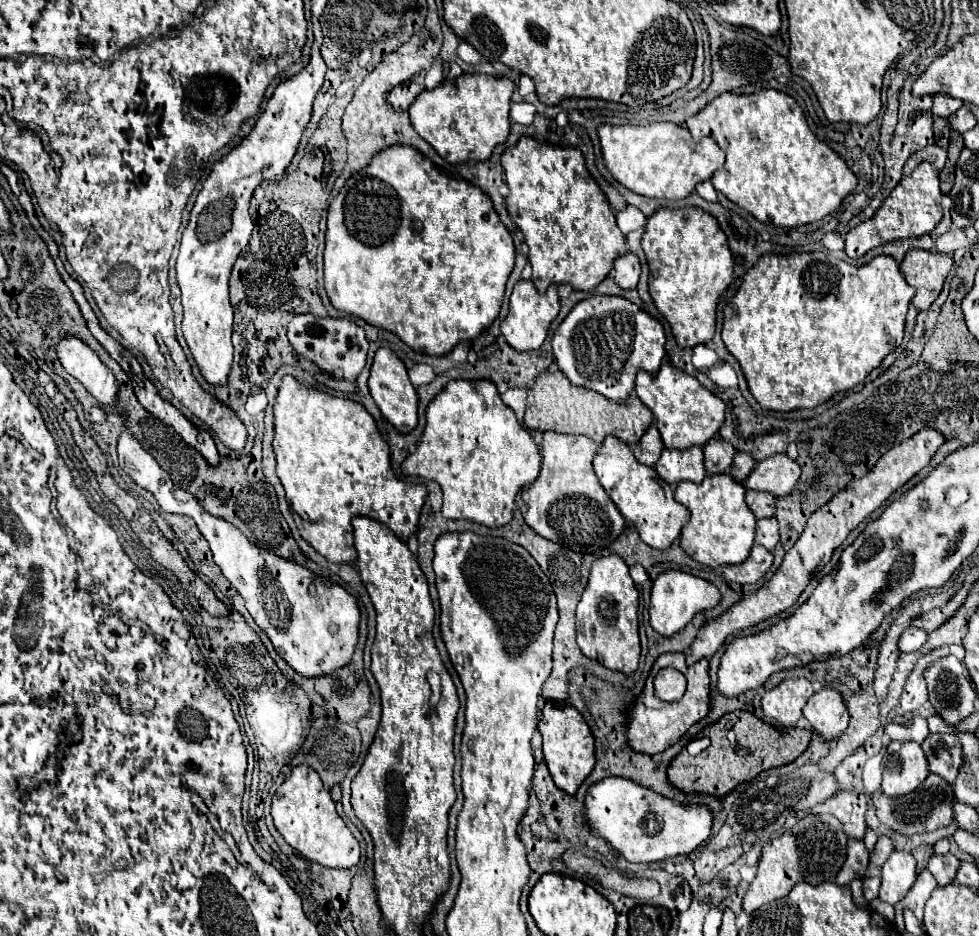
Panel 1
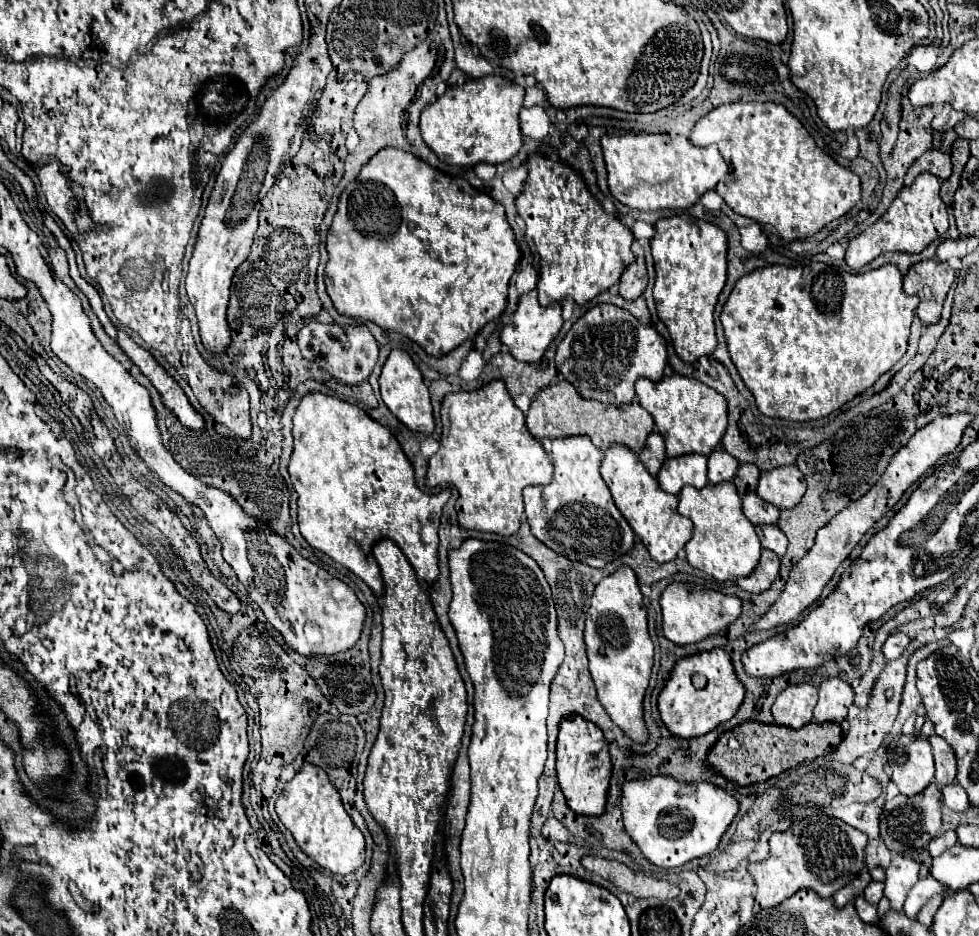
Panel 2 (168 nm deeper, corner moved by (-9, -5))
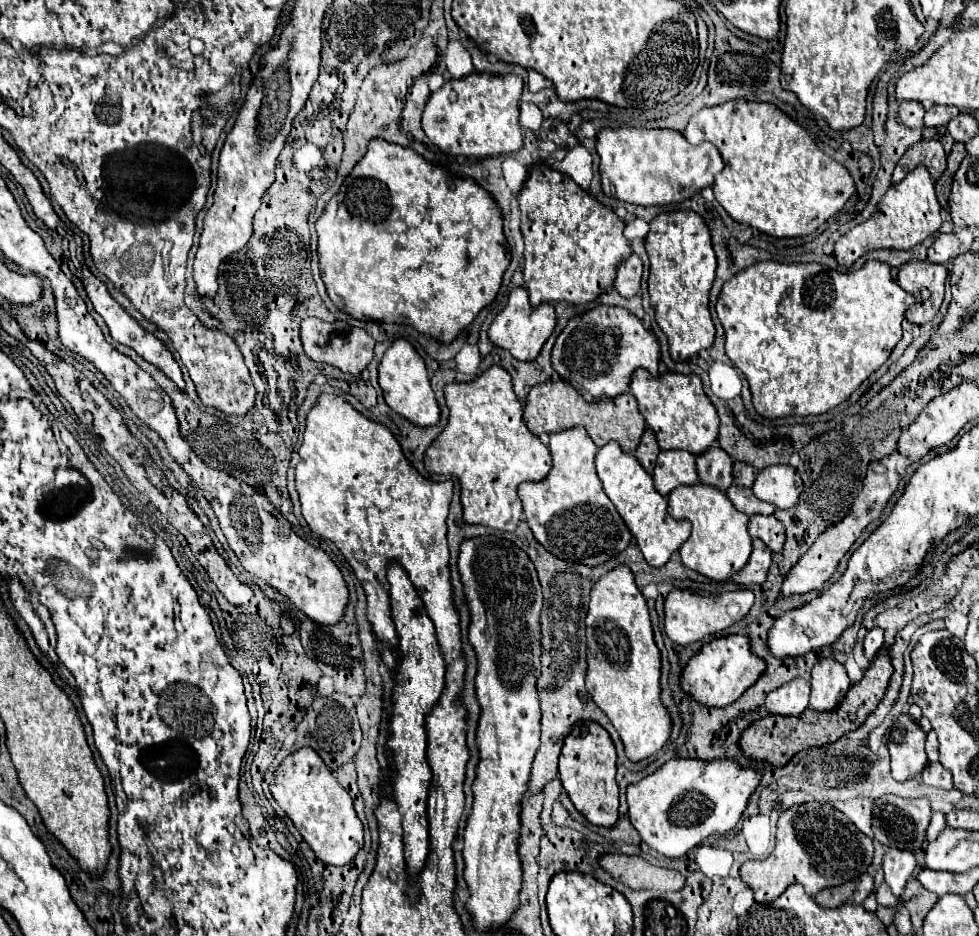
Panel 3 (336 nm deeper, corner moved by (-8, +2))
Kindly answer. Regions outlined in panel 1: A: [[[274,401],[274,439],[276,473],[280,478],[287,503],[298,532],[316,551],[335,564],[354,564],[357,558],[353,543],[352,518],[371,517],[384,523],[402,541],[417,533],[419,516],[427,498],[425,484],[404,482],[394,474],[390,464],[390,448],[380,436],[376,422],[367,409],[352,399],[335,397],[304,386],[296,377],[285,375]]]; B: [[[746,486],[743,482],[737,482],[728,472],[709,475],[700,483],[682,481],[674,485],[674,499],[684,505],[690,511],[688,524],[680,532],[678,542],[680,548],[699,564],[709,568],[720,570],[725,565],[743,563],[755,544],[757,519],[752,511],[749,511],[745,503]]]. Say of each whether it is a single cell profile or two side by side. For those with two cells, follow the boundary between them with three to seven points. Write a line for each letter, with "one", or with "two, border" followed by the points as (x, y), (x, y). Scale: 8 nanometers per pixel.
A: one
B: one

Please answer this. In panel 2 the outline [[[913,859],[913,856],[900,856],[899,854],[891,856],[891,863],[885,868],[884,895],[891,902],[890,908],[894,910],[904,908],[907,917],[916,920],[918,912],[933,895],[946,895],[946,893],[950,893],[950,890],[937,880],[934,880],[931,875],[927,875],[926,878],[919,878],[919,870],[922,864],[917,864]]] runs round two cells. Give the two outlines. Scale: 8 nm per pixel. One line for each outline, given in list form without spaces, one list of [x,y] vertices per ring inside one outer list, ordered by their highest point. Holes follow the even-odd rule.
[[[893,854],[891,863],[885,868],[884,895],[891,902],[894,910],[904,908],[905,899],[919,878],[921,863],[915,862],[913,856]]]
[[[927,875],[926,878],[920,878],[905,899],[905,914],[909,919],[916,920],[918,912],[921,911],[921,908],[933,895],[946,895],[946,893],[950,893],[950,890],[937,880],[934,880],[933,876]]]

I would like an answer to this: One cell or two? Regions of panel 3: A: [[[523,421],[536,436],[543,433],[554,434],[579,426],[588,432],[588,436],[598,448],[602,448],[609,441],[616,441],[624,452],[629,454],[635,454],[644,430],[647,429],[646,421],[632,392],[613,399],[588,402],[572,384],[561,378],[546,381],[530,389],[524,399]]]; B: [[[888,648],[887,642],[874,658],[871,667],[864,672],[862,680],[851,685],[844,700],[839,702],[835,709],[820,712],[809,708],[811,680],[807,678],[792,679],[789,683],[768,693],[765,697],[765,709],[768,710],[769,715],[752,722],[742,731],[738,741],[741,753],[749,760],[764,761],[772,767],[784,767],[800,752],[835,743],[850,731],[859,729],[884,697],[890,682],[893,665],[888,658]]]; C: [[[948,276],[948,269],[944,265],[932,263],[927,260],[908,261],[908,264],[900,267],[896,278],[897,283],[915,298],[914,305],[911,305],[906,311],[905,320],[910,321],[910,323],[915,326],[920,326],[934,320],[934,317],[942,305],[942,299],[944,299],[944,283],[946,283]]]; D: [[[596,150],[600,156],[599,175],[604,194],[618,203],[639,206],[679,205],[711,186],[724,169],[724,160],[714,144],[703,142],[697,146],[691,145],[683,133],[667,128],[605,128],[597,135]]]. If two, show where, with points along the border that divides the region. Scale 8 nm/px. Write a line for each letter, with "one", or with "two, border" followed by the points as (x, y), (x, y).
A: one
B: two, border (808, 708), (797, 716), (769, 714)
C: one
D: one

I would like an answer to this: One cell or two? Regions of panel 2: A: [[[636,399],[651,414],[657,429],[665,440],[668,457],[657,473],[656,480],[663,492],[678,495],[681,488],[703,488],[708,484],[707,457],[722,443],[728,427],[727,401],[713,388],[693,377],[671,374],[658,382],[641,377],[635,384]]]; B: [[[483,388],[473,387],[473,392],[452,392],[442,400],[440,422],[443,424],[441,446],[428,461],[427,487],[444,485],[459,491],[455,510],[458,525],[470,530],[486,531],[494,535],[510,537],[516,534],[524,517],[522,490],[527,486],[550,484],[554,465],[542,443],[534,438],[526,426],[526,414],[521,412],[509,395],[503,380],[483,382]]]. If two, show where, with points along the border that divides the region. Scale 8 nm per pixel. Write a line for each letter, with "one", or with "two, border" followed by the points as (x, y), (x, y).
A: two, border (668, 457), (685, 453), (699, 453), (706, 457)
B: one

